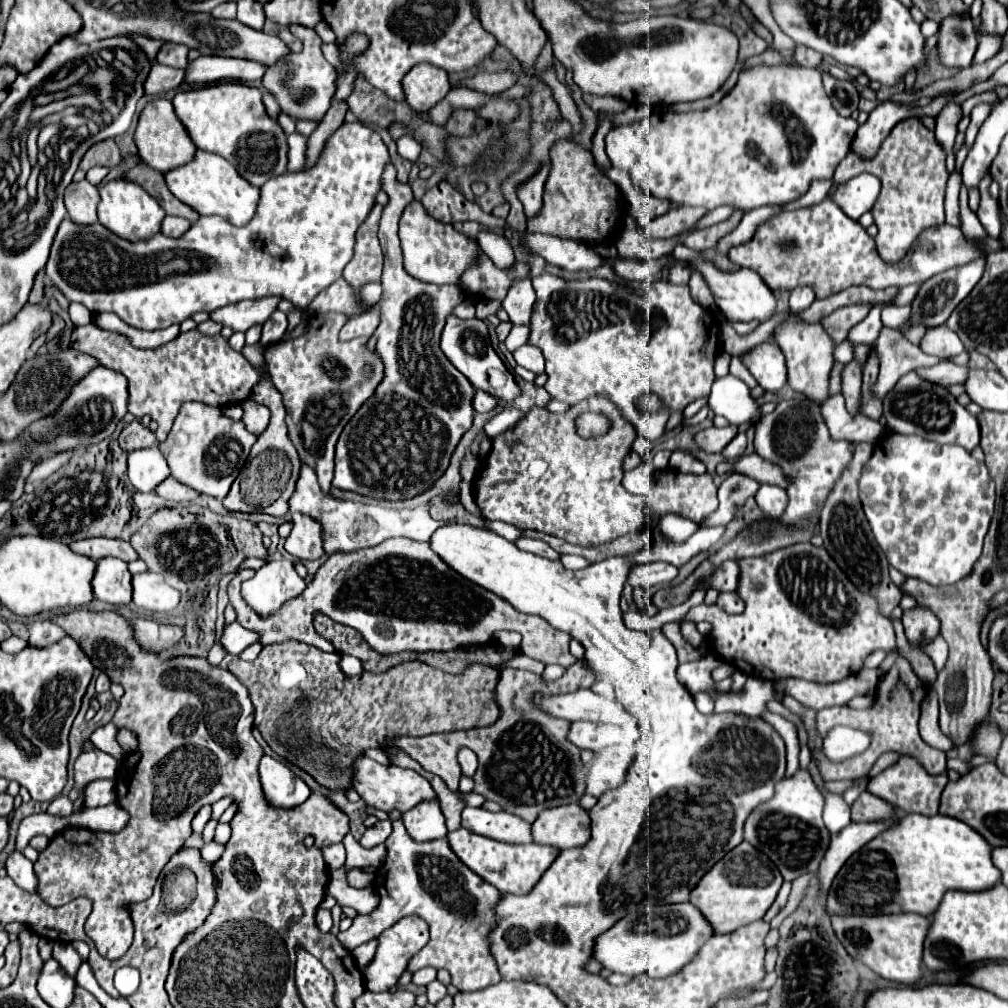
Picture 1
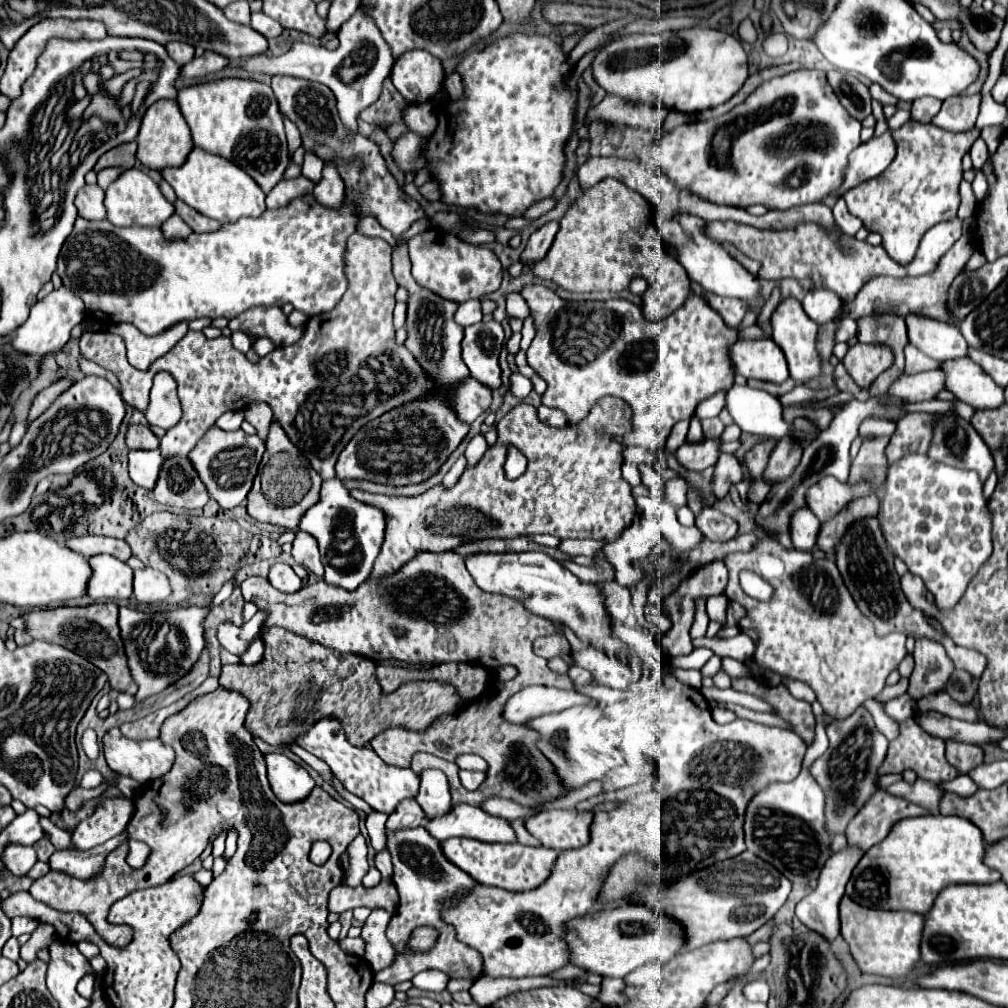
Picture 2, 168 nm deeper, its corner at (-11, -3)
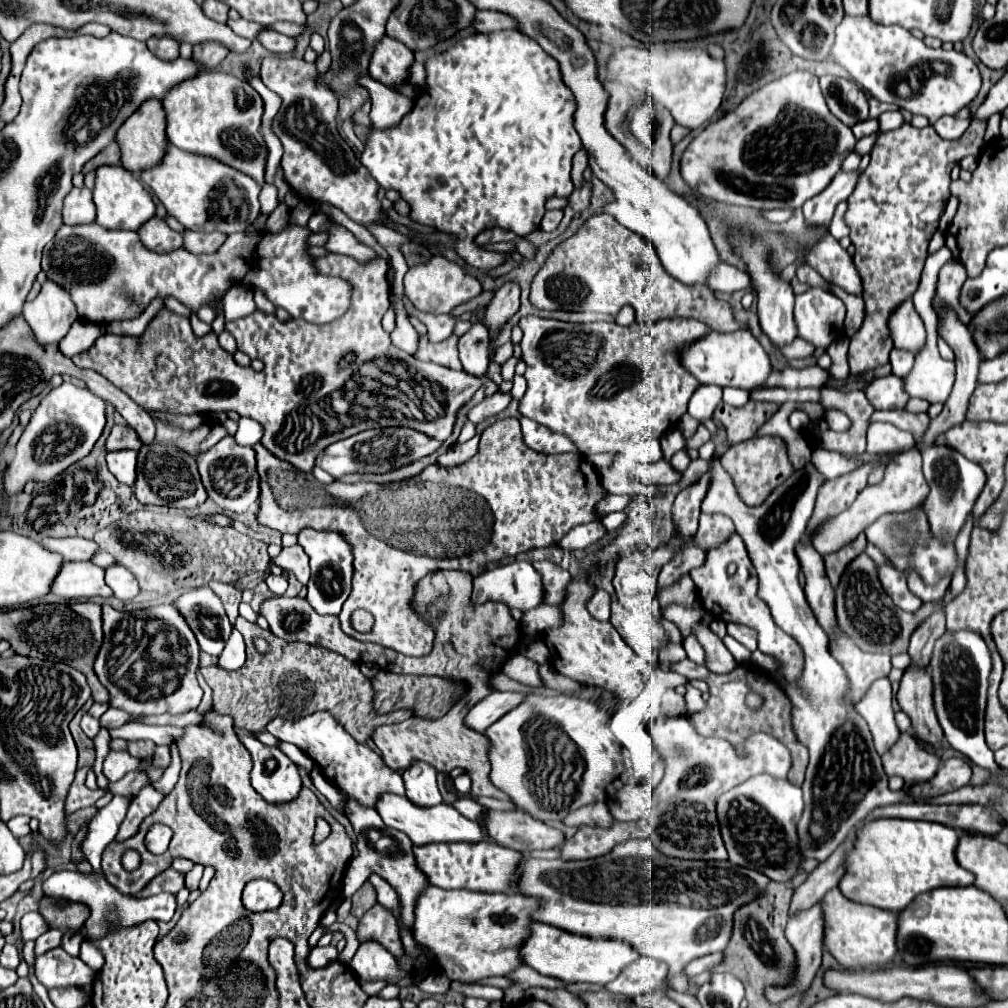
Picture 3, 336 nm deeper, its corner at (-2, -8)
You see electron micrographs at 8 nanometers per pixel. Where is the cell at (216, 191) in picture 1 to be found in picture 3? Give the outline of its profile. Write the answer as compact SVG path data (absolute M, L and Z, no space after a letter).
M172 144L168 146L164 160L154 168L144 170L140 178L166 206L168 214L176 216L176 220L190 230L218 230L224 234L242 232L254 222L260 212L260 186L250 180L250 176L226 164L220 164L214 158L190 154Z

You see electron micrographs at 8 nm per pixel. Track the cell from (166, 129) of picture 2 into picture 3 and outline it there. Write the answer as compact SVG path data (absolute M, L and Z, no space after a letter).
M146 100L118 130L116 142L122 150L122 166L126 166L130 172L140 174L148 168L154 168L162 162L162 158L166 156L166 148L168 148L168 136L166 136L166 112L162 102L158 100Z

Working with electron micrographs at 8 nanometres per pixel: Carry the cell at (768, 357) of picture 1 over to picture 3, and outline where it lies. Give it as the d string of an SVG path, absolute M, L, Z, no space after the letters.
M736 330L730 334L712 332L702 340L690 344L690 348L682 350L682 364L686 370L692 372L702 384L716 384L716 386L734 386L744 390L754 390L762 386L768 376L772 374L772 364L760 342L750 334L750 330Z

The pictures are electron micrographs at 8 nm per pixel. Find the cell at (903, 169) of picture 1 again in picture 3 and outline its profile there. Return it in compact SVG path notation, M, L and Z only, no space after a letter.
M972 118L970 128L958 140L944 140L936 134L932 126L918 130L908 122L904 122L896 130L878 134L878 140L872 148L872 160L868 168L862 172L862 180L858 180L858 188L850 194L848 210L844 214L844 220L850 228L850 240L856 246L854 264L858 272L862 272L862 280L866 284L866 294L864 294L866 320L862 328L850 338L850 350L848 350L848 366L852 376L860 376L868 370L888 364L888 354L894 346L890 336L890 326L888 326L890 316L898 308L898 304L912 298L912 294L916 292L920 284L920 272L928 256L928 242L932 240L932 234L938 230L938 220L950 198L950 182L952 182L950 170L964 156L980 154L984 130L986 130L984 122Z

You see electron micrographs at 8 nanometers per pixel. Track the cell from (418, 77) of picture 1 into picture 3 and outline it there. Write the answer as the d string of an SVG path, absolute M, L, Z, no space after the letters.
M384 36L370 60L370 76L384 86L402 86L410 78L410 66L414 64L414 52L402 42Z

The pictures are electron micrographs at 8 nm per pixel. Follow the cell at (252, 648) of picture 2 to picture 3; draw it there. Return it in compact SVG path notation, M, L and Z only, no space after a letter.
M234 628L232 636L228 638L224 647L224 652L218 658L220 668L224 670L238 670L246 662L246 646L242 634Z

